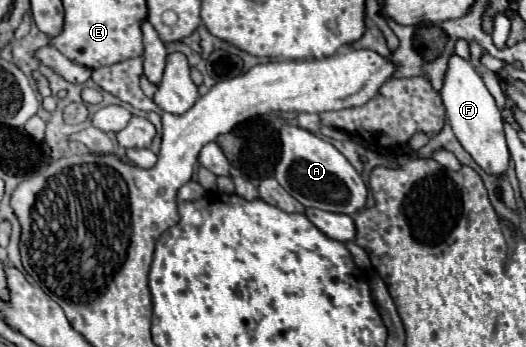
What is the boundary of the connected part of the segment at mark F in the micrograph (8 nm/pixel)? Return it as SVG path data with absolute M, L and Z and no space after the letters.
M452 54L448 58L448 68L446 68L444 78L442 78L440 98L442 98L444 108L446 108L446 120L452 126L452 130L454 130L458 142L464 146L464 150L486 172L490 172L494 176L504 174L508 168L510 154L508 154L508 146L504 140L502 116L500 116L500 110L498 110L492 94L484 86L480 74L476 72L476 68L468 60L464 60L456 54Z

